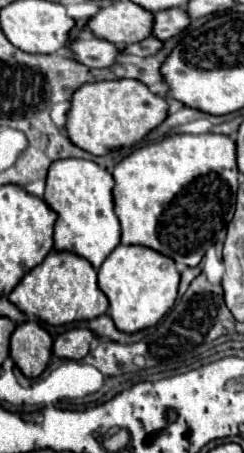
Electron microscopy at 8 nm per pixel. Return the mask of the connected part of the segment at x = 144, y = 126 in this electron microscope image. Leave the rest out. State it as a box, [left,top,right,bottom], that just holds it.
[65,79,167,155]

